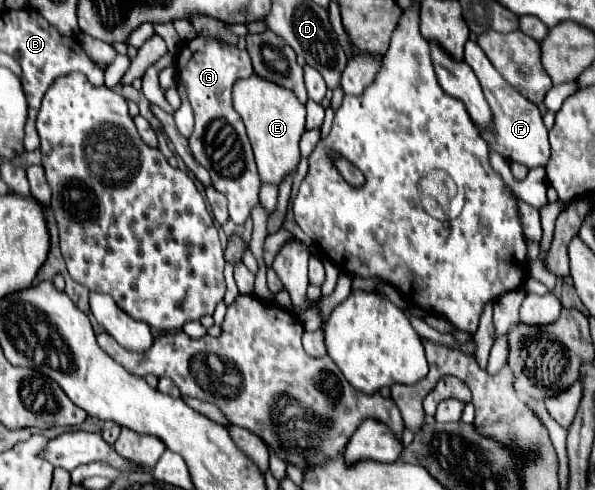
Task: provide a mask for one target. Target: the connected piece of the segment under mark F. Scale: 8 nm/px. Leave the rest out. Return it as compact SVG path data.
M474 41L466 43L464 61L472 67L474 75L478 77L482 91L486 95L486 101L494 113L496 133L486 137L490 149L498 151L510 163L518 161L526 167L544 167L550 159L550 143L548 143L548 129L542 123L542 115L540 115L538 107L532 101L528 101L526 97L522 97L514 87L510 87L510 83L504 81L504 77L494 69L494 65L484 55L484 51L478 47L478 43L474 43Z

